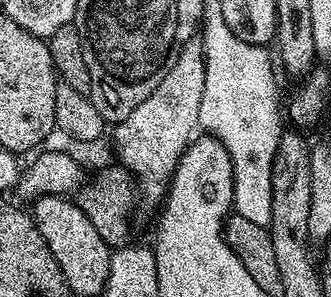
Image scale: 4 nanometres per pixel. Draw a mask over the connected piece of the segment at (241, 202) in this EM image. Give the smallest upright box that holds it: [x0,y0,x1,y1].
[199,27,282,228]

